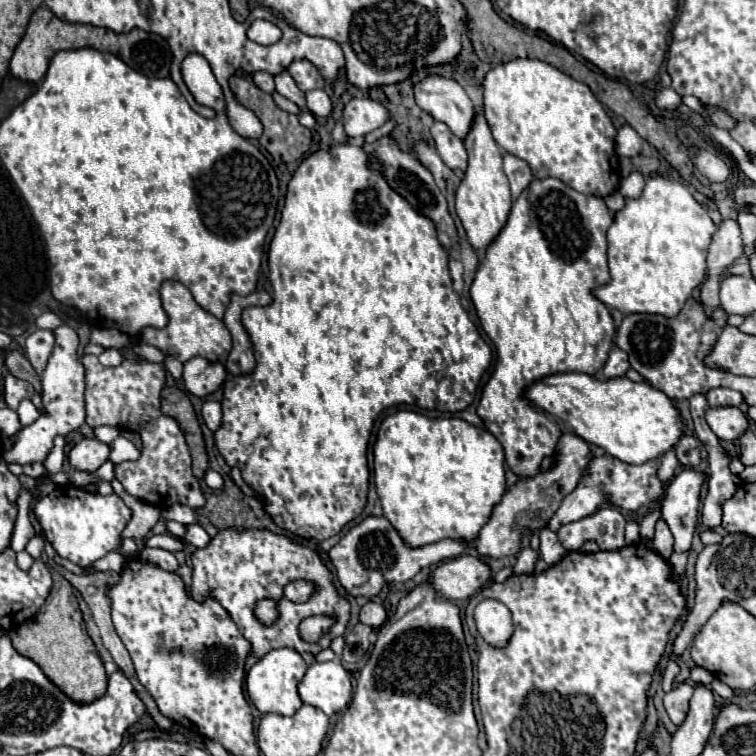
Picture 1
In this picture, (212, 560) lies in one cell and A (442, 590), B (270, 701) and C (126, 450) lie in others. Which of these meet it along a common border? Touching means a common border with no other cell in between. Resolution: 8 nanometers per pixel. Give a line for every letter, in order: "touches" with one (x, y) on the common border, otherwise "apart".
A: apart
B: touches (283, 647)
C: apart

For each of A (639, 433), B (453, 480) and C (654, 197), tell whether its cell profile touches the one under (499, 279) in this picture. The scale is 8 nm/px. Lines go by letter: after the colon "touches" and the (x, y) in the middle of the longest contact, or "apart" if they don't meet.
A: touches (544, 377)
B: touches (499, 443)
C: touches (607, 267)

